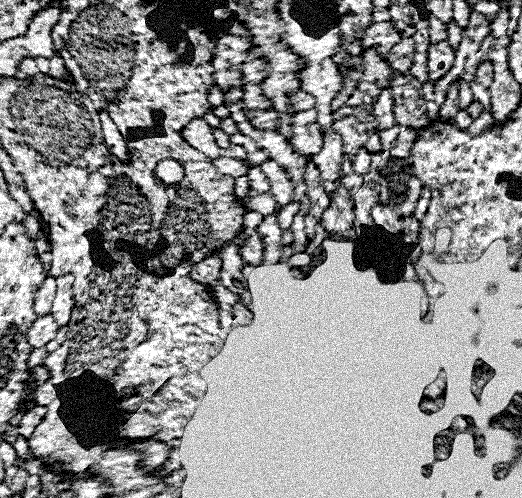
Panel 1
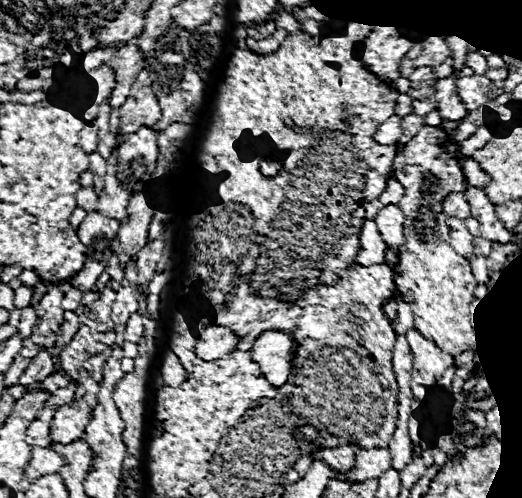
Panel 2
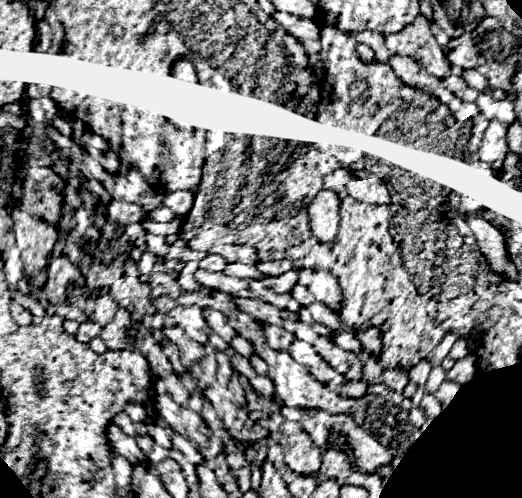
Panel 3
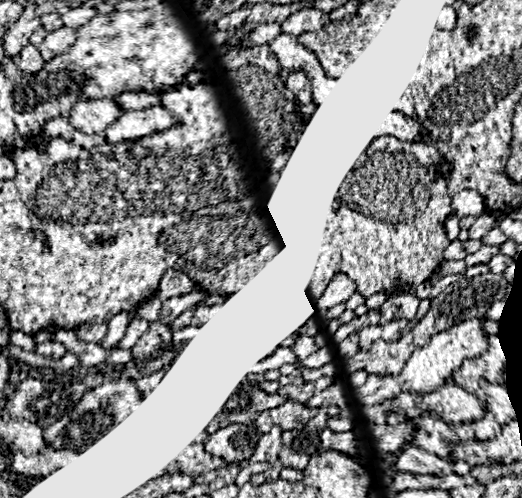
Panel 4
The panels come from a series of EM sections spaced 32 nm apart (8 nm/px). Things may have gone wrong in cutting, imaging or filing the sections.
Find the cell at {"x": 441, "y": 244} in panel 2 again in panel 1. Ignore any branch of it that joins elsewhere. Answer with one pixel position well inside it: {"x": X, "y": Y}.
{"x": 4, "y": 286}

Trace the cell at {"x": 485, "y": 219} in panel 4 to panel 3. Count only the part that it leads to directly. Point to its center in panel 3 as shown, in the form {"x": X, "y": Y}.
{"x": 465, "y": 371}

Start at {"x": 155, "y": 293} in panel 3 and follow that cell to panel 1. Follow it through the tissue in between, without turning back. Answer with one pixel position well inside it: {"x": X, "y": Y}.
{"x": 318, "y": 201}

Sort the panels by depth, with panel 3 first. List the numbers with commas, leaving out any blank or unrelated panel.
3, 2, 4, 1

